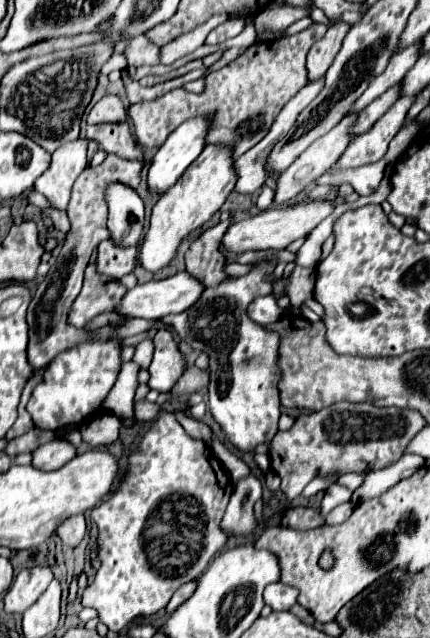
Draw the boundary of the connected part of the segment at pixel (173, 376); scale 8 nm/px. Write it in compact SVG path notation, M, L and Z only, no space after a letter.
M159 329L153 338L154 353L148 368L150 389L170 391L186 371L186 357L180 351L173 332Z

